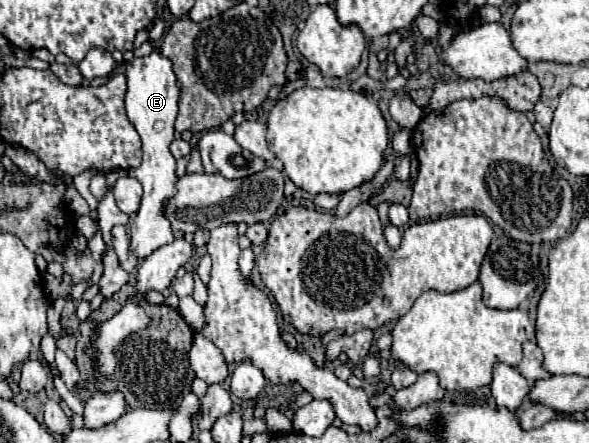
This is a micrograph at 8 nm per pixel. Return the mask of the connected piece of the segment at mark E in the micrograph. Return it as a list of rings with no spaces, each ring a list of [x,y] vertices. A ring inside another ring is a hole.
[[[157,49],[145,57],[125,63],[125,77],[127,77],[127,95],[125,95],[127,117],[143,141],[143,163],[137,169],[129,171],[129,175],[143,185],[143,201],[135,221],[129,227],[131,231],[129,251],[137,259],[145,259],[157,247],[171,243],[175,239],[175,233],[171,231],[169,221],[163,217],[163,201],[175,195],[175,181],[177,181],[175,159],[169,151],[169,145],[175,133],[173,123],[177,119],[179,87],[177,87],[177,77],[173,71],[173,61],[161,55]]]

